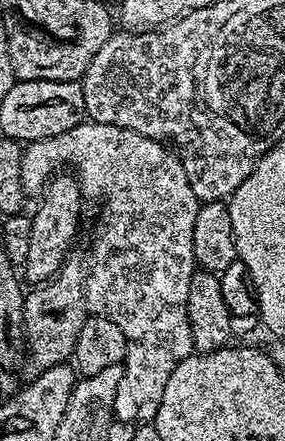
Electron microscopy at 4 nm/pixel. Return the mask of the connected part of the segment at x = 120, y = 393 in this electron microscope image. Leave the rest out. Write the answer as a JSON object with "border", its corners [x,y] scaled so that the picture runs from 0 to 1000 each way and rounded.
{"border":[[[309,272],[277,279],[263,290],[221,299],[207,308],[154,313],[133,322],[105,322],[74,345],[74,397],[81,399],[81,426],[105,442],[130,444],[158,429],[158,415],[204,392],[218,381],[249,381],[270,413],[284,422],[284,438],[302,451],[330,449],[340,458],[358,458],[354,503],[358,512],[344,517],[340,533],[326,540],[326,560],[312,567],[312,594],[295,605],[298,615],[298,692],[316,714],[344,721],[389,726],[389,735],[418,741],[418,753],[446,771],[439,791],[439,816],[432,853],[418,862],[418,880],[404,889],[404,934],[411,948],[442,961],[523,961],[558,934],[558,914],[572,909],[572,889],[586,880],[586,859],[600,844],[646,812],[660,812],[681,800],[677,773],[670,771],[670,735],[656,726],[656,653],[670,653],[670,626],[684,610],[677,592],[677,556],[670,535],[684,535],[684,490],[691,488],[695,454],[684,435],[670,435],[670,408],[653,370],[618,358],[625,351],[582,324],[547,322],[540,313],[516,311],[512,304],[491,304],[446,290],[418,290],[404,281],[347,281]]]}

